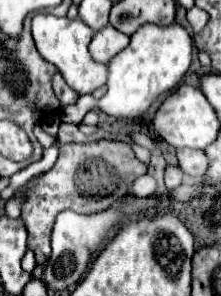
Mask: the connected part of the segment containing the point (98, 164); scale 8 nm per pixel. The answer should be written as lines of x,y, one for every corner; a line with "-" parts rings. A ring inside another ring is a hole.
100,140
94,144
64,144
60,146
60,156
52,170
44,176
30,180
26,188
26,200
22,202
20,218
28,230
28,246
36,254
36,262
42,264
50,256
50,236
56,216
62,210
74,210
78,214
92,214
110,208
110,204
122,198
132,182
146,174
146,164
142,164
132,148
124,142
-
102,182
102,184
98,184

